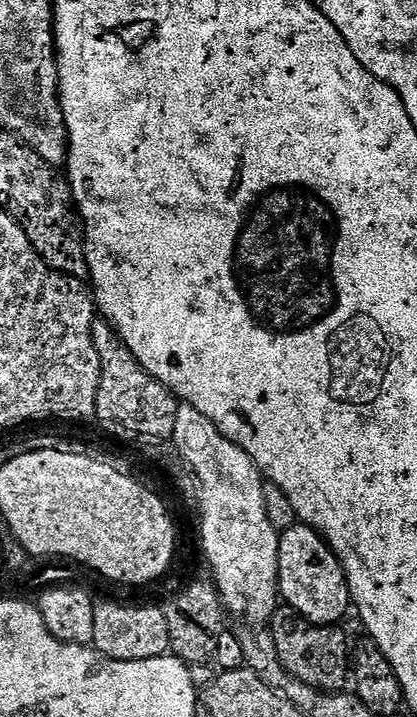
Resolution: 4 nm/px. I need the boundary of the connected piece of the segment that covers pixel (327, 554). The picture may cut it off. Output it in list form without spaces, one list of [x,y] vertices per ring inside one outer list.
[[[297,522],[280,533],[278,582],[281,601],[312,624],[336,626],[350,612],[348,574],[327,540],[306,524]]]

